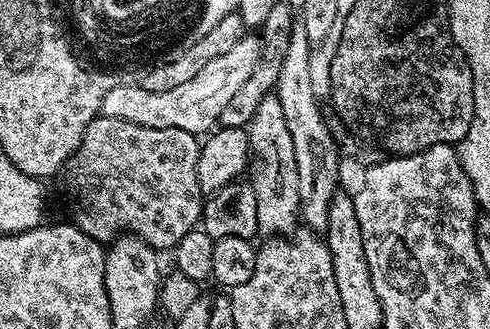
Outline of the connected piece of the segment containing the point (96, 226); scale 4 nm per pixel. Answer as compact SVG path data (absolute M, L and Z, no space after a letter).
M96 116L85 128L81 144L61 171L63 190L67 193L67 206L71 209L70 221L78 230L85 232L85 236L93 236L93 240L104 244L114 242L120 234L136 234L141 240L145 240L145 244L149 244L157 252L174 251L175 245L181 240L181 236L185 236L185 232L196 229L203 216L205 195L202 188L197 184L197 160L199 159L200 145L200 139L196 135L181 132L181 128L145 128L141 124L129 124L129 120Z

